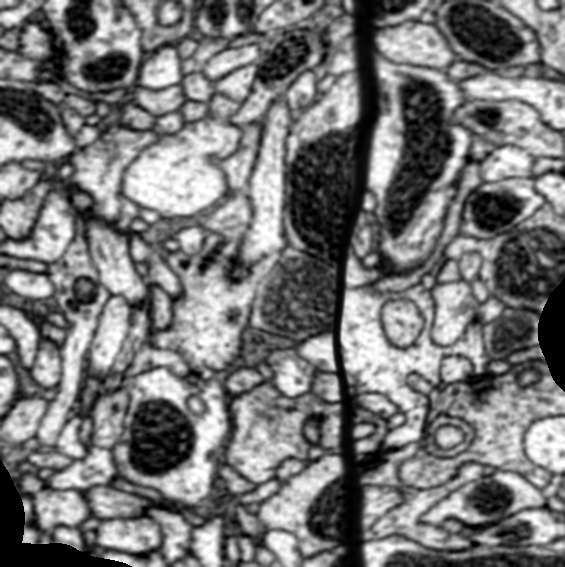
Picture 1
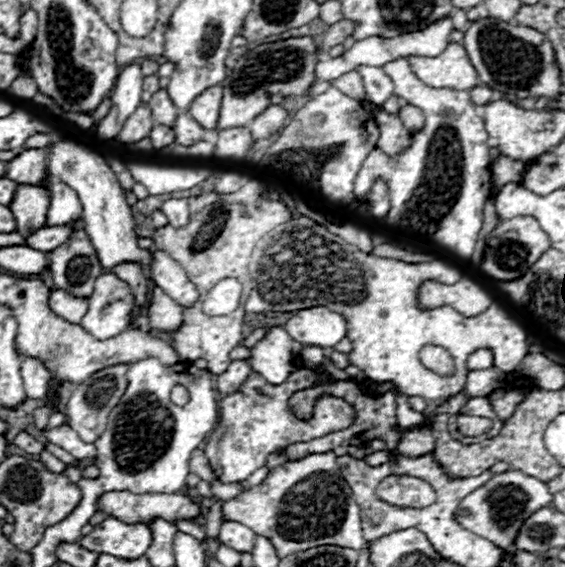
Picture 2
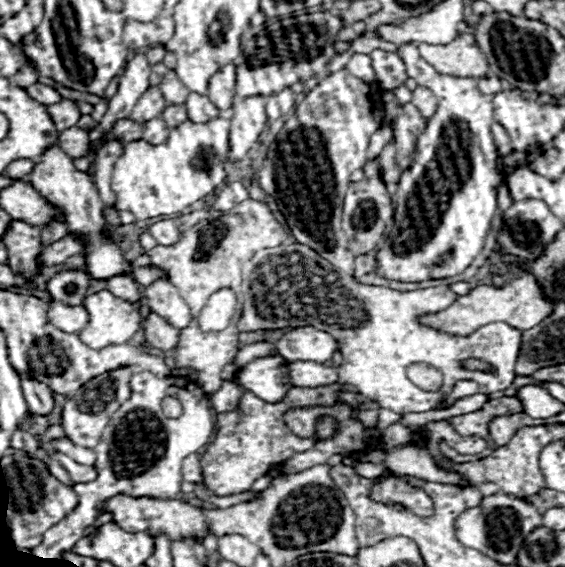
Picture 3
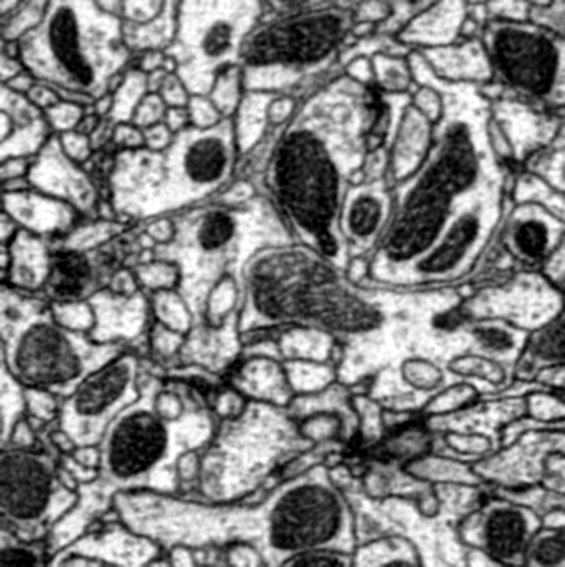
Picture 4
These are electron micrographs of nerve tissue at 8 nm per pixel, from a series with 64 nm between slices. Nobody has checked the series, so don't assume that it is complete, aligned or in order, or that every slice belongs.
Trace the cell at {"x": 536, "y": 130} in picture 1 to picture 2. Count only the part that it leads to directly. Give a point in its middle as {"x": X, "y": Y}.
{"x": 503, "y": 173}

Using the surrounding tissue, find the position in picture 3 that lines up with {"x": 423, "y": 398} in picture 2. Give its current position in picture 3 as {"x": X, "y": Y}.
{"x": 415, "y": 415}

